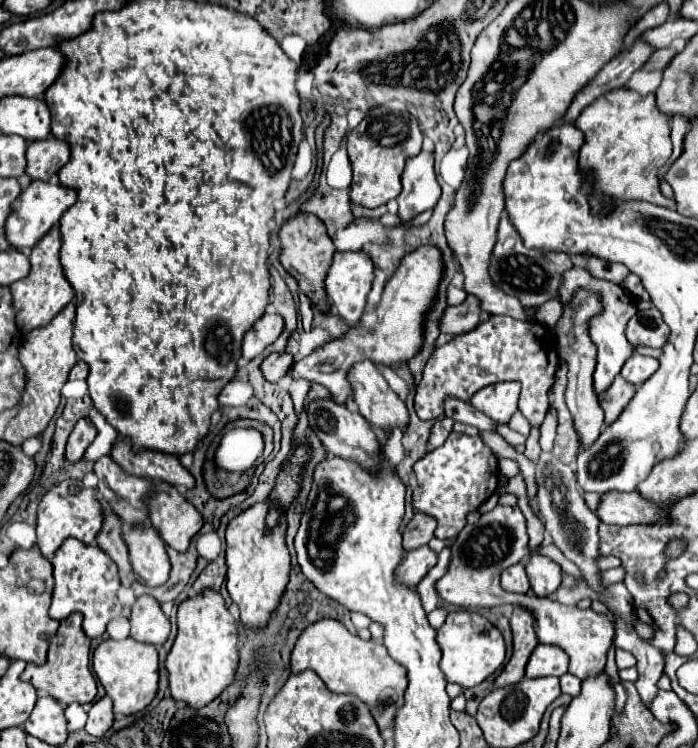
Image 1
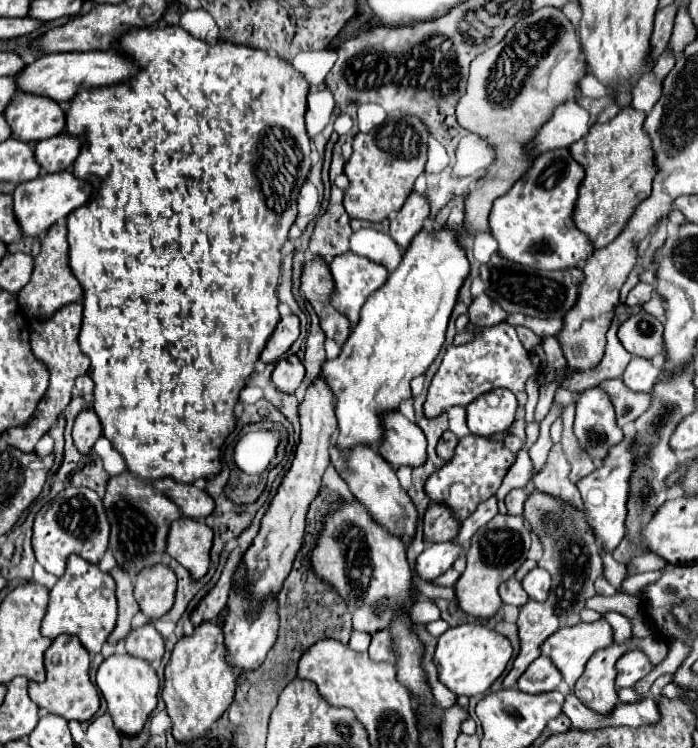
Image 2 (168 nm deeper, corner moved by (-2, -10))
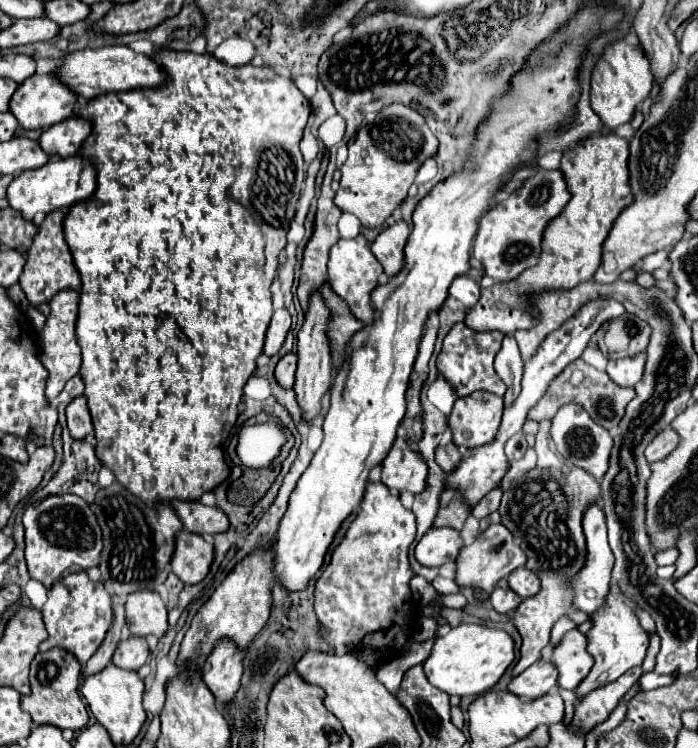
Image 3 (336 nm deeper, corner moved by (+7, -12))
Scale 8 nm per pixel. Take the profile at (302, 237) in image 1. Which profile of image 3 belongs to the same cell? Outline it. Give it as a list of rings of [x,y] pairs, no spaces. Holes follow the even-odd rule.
[[[324,282],[320,286],[320,294],[322,294],[322,298],[330,310],[326,334],[330,340],[332,362],[334,362],[334,368],[340,368],[340,364],[344,362],[346,342],[352,338],[354,332],[358,332],[362,328],[362,324],[348,312],[348,306],[344,304],[344,300],[340,296],[336,296],[336,292],[330,288],[328,282]]]

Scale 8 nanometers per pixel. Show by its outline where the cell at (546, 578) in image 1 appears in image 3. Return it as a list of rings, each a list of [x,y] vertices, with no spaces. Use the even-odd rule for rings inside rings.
[[[518,568],[508,576],[510,588],[520,596],[520,598],[532,598],[540,592],[540,580],[532,570]]]

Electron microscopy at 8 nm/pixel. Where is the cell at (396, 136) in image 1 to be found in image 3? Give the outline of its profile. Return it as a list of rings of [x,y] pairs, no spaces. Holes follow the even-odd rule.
[[[404,104],[386,106],[370,124],[358,130],[354,142],[348,146],[348,158],[340,166],[342,178],[334,204],[342,212],[354,214],[362,226],[380,228],[406,198],[416,170],[428,156],[436,154],[436,148],[438,140],[426,126],[424,116]]]

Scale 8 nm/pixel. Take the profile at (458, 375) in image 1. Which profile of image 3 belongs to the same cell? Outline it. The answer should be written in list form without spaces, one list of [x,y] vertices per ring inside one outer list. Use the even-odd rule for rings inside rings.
[[[464,322],[454,324],[452,330],[446,334],[442,350],[436,360],[436,366],[438,366],[438,374],[450,382],[450,386],[454,388],[458,398],[468,396],[476,390],[488,390],[492,394],[504,396],[506,384],[498,378],[496,370],[494,370],[494,358],[502,346],[502,338],[504,338],[504,334],[498,330],[476,332],[476,330],[468,328]]]

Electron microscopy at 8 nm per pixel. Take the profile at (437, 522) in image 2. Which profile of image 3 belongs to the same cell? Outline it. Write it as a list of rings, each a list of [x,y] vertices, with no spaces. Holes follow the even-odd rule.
[[[444,490],[440,494],[440,508],[438,508],[438,516],[434,520],[434,528],[448,526],[448,528],[460,530],[468,516],[470,516],[468,504],[464,504],[464,500],[460,500],[460,496],[456,496],[456,492]]]

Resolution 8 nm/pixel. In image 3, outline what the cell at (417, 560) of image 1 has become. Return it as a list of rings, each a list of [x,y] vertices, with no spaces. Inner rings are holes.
[[[430,528],[416,546],[416,560],[422,566],[436,568],[456,560],[456,552],[462,548],[462,538],[452,528]]]

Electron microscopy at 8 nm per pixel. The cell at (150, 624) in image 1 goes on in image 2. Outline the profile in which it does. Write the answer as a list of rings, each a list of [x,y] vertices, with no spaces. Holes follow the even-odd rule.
[[[145,624],[137,630],[131,630],[129,636],[125,638],[125,650],[127,654],[147,660],[147,662],[157,662],[161,660],[165,652],[165,642],[161,634],[153,628],[153,624]]]

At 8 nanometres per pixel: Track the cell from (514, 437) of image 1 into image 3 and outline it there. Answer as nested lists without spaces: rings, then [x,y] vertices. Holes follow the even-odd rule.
[[[582,358],[574,360],[572,364],[568,364],[548,386],[546,396],[540,398],[538,403],[528,413],[528,418],[534,421],[552,420],[560,406],[564,404],[582,404],[588,414],[604,428],[612,430],[618,426],[618,422],[624,418],[624,410],[630,404],[630,400],[636,396],[634,388],[620,388],[618,384],[614,384],[610,380],[610,376],[606,372],[596,370],[594,366],[586,364]],[[536,412],[536,414],[534,414]]]

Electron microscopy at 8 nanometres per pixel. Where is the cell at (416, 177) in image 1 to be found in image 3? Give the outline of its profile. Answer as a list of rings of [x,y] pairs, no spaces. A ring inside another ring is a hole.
[[[400,218],[394,224],[390,224],[384,232],[380,232],[378,238],[370,246],[372,248],[372,254],[384,266],[384,274],[388,278],[392,278],[402,268],[402,262],[404,262],[404,246],[406,246],[408,234],[410,234],[410,228]]]

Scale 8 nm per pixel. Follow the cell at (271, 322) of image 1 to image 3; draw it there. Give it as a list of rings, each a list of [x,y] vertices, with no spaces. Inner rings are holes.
[[[286,308],[276,310],[274,316],[272,316],[272,322],[268,326],[268,332],[266,332],[266,344],[264,344],[264,354],[266,356],[278,354],[278,350],[282,348],[282,344],[286,340],[288,330],[290,330],[290,314],[288,314],[288,310]]]

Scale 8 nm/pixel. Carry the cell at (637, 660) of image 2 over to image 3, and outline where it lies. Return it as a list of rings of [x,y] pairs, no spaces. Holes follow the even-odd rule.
[[[634,666],[634,668],[626,670],[612,684],[602,686],[598,690],[590,692],[588,696],[584,696],[584,700],[580,700],[576,706],[572,726],[578,726],[580,730],[590,732],[596,724],[604,722],[610,716],[610,712],[618,706],[620,698],[636,684],[640,674],[642,674],[642,666]]]

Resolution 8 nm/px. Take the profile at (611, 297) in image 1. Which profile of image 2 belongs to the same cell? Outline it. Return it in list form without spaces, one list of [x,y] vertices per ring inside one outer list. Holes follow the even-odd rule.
[[[589,388],[577,400],[577,414],[573,422],[575,438],[595,462],[601,462],[611,446],[625,438],[615,422],[615,410],[605,392]]]

